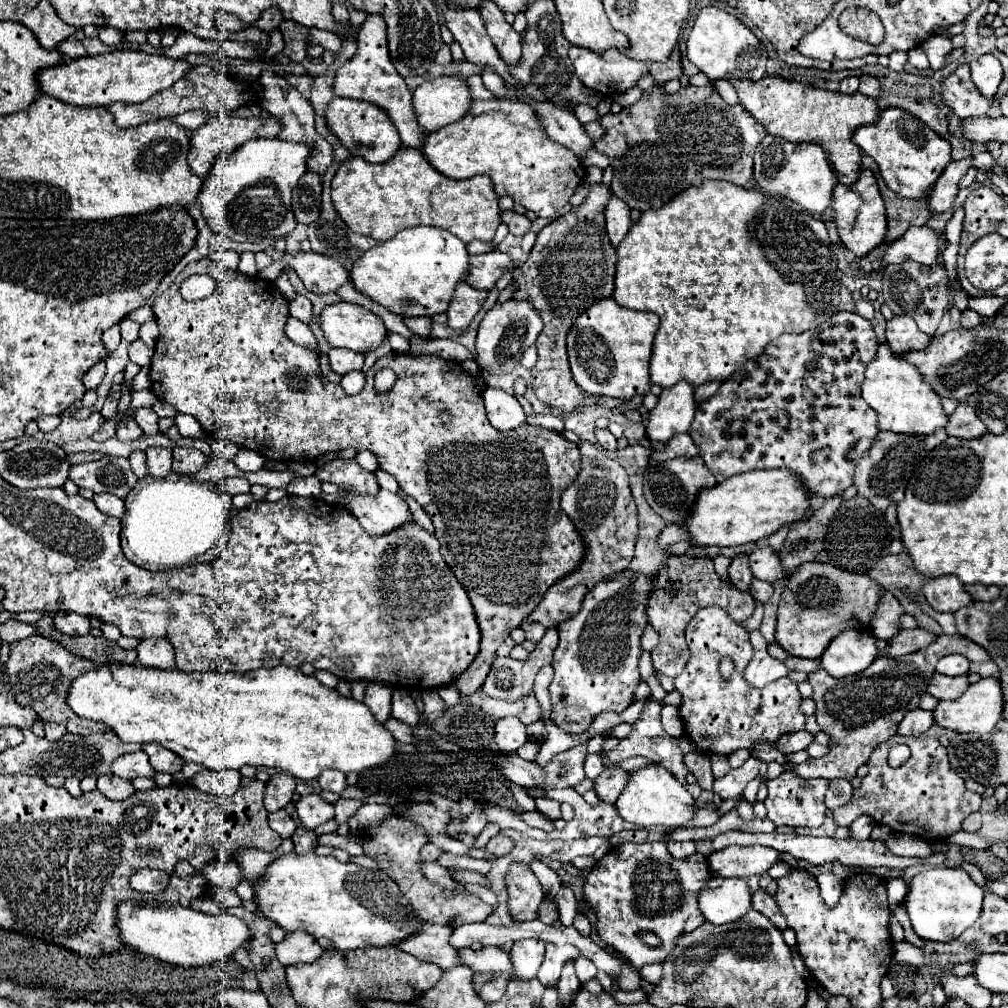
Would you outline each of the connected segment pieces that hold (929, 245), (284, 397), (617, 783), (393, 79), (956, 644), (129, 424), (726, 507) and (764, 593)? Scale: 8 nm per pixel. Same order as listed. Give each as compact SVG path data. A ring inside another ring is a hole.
M926 225L924 227L910 227L908 233L892 241L882 255L882 267L904 263L904 261L916 261L922 265L934 265L938 249L944 249L948 241L944 239L944 233L934 233Z
M224 271L224 273L204 273L204 275L210 275L214 281L216 281L216 289L210 297L206 299L200 299L200 301L184 301L182 295L180 295L180 283L190 277L192 273L180 273L172 285L156 297L154 305L152 305L152 311L156 315L156 323L158 323L158 339L156 339L156 347L154 347L154 355L152 355L152 371L150 371L150 379L152 379L152 391L158 395L158 399L174 405L180 413L188 413L192 415L200 425L202 429L206 431L206 435L214 435L214 437L220 437L220 439L230 439L234 441L236 445L240 447L246 447L246 449L252 449L256 453L260 453L264 459L272 459L272 461L312 461L328 451L342 451L346 447L356 447L360 451L368 449L368 451L374 451L376 457L378 457L378 465L380 469L384 469L386 473L394 475L394 479L398 481L398 485L404 489L406 495L414 497L422 507L430 505L432 503L432 509L424 509L430 517L432 517L432 523L434 523L434 535L438 537L440 541L440 549L442 549L442 557L446 557L446 563L454 569L454 575L458 577L458 581L462 581L464 589L468 591L470 595L470 601L474 605L474 611L476 611L476 617L478 617L478 625L482 629L482 649L478 653L478 659L474 659L474 665L470 665L470 669L466 669L466 673L462 673L462 677L458 677L458 681L454 681L454 687L462 693L462 695L474 695L488 671L490 671L490 665L496 657L496 649L500 647L500 643L514 631L520 627L520 623L528 617L528 613L534 611L534 607L538 605L538 601L542 601L544 593L554 585L554 581L560 581L564 579L568 573L574 573L578 569L578 565L582 563L584 559L584 543L582 543L582 537L580 533L576 531L574 523L570 521L570 517L560 509L560 495L562 495L562 489L566 489L568 485L572 485L580 473L580 451L574 443L566 441L560 433L556 431L550 431L550 429L544 429L540 425L528 425L524 423L522 427L518 429L512 429L512 431L498 431L490 425L488 417L486 417L486 409L484 409L484 401L482 401L482 393L476 389L476 383L474 383L474 377L462 369L462 365L458 361L444 361L442 357L436 357L436 355L410 355L410 353L392 353L392 355L384 355L382 359L378 359L374 363L374 367L368 371L368 379L366 379L366 387L358 393L358 395L346 395L344 389L338 385L338 383L330 383L326 377L322 377L322 371L320 371L320 365L318 365L318 353L314 349L308 349L308 347L302 347L302 345L296 345L292 343L286 333L284 333L284 325L286 325L286 319L288 319L288 299L278 291L278 287L272 283L272 281L264 281L264 279L258 279L258 277L248 277L248 275L242 275L238 271ZM384 367L390 367L398 381L394 385L394 389L386 395L378 395L374 391L374 373L378 369L384 369ZM446 411L450 415L450 421L448 423L442 423L440 419L440 413Z
M604 769L600 777L594 779L594 793L600 801L614 805L622 789L626 787L626 771L624 769Z
M368 17L358 33L358 51L356 55L344 63L334 77L334 95L346 99L358 99L374 103L380 109L386 109L390 121L400 133L400 139L406 147L422 149L426 135L420 131L414 111L412 111L412 91L406 87L404 79L398 75L394 65L390 65L390 55L386 49L386 25L382 25L382 17Z
M940 635L932 645L926 649L920 649L916 653L910 653L906 657L898 659L886 659L878 657L870 667L856 675L848 675L842 679L836 679L828 675L824 669L818 669L818 673L808 675L810 685L814 687L814 701L818 705L816 719L824 733L828 733L834 743L830 745L830 753L822 759L810 759L802 765L786 765L786 771L796 771L800 777L824 777L824 779L854 779L856 769L864 765L870 757L870 753L882 743L888 741L894 733L898 723L902 721L904 713L918 707L920 697L926 693L926 685L930 683L930 677L934 675L934 667L942 655L948 653L962 653L970 661L990 661L986 657L986 651L972 643L966 637L960 635Z
M124 419L116 425L116 437L120 441L134 441L142 435L142 429L138 427L138 423L134 419Z
M778 467L734 475L730 481L702 491L702 495L698 495L694 513L690 513L684 525L690 529L690 541L694 541L694 545L730 547L756 543L762 537L770 537L780 527L806 519L810 513L812 495L810 489L802 483L802 477L786 467Z
M754 579L752 585L750 585L750 595L752 595L756 601L760 601L760 603L766 603L766 601L772 597L772 591L774 591L772 583L762 581L762 579Z

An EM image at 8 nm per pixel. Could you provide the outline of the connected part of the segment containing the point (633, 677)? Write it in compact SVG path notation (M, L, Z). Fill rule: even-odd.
M622 571L594 585L582 601L576 617L558 625L560 643L554 651L554 679L550 695L554 703L554 723L566 733L584 733L596 715L604 711L622 713L640 683L638 657L640 635L646 621L646 593L650 577L642 573Z

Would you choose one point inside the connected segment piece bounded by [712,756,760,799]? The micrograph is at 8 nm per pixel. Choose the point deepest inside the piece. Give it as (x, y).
(729, 787)

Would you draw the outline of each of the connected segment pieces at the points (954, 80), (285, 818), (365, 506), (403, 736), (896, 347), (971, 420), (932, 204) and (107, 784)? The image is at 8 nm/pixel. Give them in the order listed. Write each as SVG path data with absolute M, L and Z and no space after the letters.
M960 65L952 75L942 81L942 99L958 117L982 117L988 113L992 99L978 93L972 83L968 65Z
M282 809L282 811L274 811L274 813L270 813L270 827L282 837L282 839L288 839L292 833L294 833L294 829L296 829L296 823L294 823L294 819L290 817L290 813L286 811L286 809Z
M382 487L378 489L376 495L340 491L334 495L322 493L322 499L326 499L328 503L346 505L346 509L354 513L354 517L370 535L390 533L390 529L396 529L398 525L412 521L412 515L404 499Z
M392 717L384 723L384 727L392 733L392 737L396 741L402 741L402 743L412 743L414 741L414 735L412 735L412 727L408 725L402 725L402 721L394 721Z
M894 315L890 321L886 321L886 341L894 353L900 353L904 349L924 349L930 343L930 335L922 333L912 317L906 315Z
M958 403L956 411L948 417L946 433L952 437L958 437L958 439L976 439L976 437L986 435L988 431L970 405Z
M972 157L948 163L948 167L944 169L944 173L938 177L936 185L930 191L928 209L932 213L944 213L950 209L950 205L954 203L956 193L958 193L958 181L970 169L970 165L972 165Z
M100 775L96 789L112 801L122 801L134 793L132 781L126 781L122 777L114 777L114 775Z

